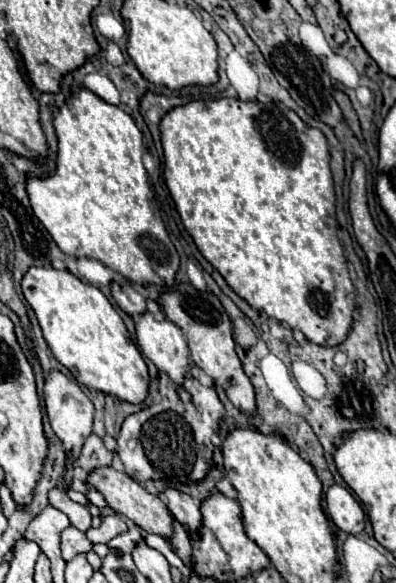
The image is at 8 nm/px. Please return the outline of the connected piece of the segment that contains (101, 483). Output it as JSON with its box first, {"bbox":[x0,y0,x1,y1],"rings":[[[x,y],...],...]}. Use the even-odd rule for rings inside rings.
{"bbox":[88,467,174,541],"rings":[[[102,467],[102,469],[96,469],[96,471],[92,471],[92,473],[88,475],[88,485],[94,487],[94,489],[98,489],[98,491],[106,497],[108,505],[110,505],[116,513],[120,513],[120,515],[124,515],[126,519],[134,521],[134,523],[136,523],[138,527],[142,527],[146,533],[154,533],[154,535],[160,535],[160,537],[164,537],[166,541],[170,541],[172,531],[174,531],[174,515],[170,513],[170,509],[166,507],[166,503],[164,503],[158,495],[148,493],[148,491],[146,491],[140,483],[136,483],[132,477],[128,477],[126,473],[120,473],[120,471],[116,471],[116,469],[112,469],[112,467]]]}

